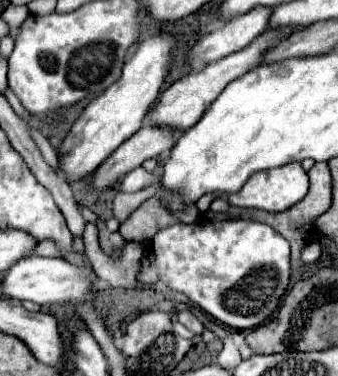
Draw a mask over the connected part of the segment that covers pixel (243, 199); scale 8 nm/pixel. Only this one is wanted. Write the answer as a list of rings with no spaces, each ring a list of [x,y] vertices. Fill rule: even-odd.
[[[293,161],[285,167],[277,167],[277,169],[267,169],[267,171],[259,171],[255,175],[249,177],[249,181],[241,187],[241,191],[237,193],[211,193],[211,195],[203,195],[197,201],[197,207],[201,211],[209,209],[209,201],[217,199],[217,197],[227,197],[227,201],[235,207],[249,207],[249,209],[265,209],[265,211],[285,211],[287,207],[295,205],[297,201],[301,201],[309,191],[309,179],[307,173],[303,171],[301,163]]]

